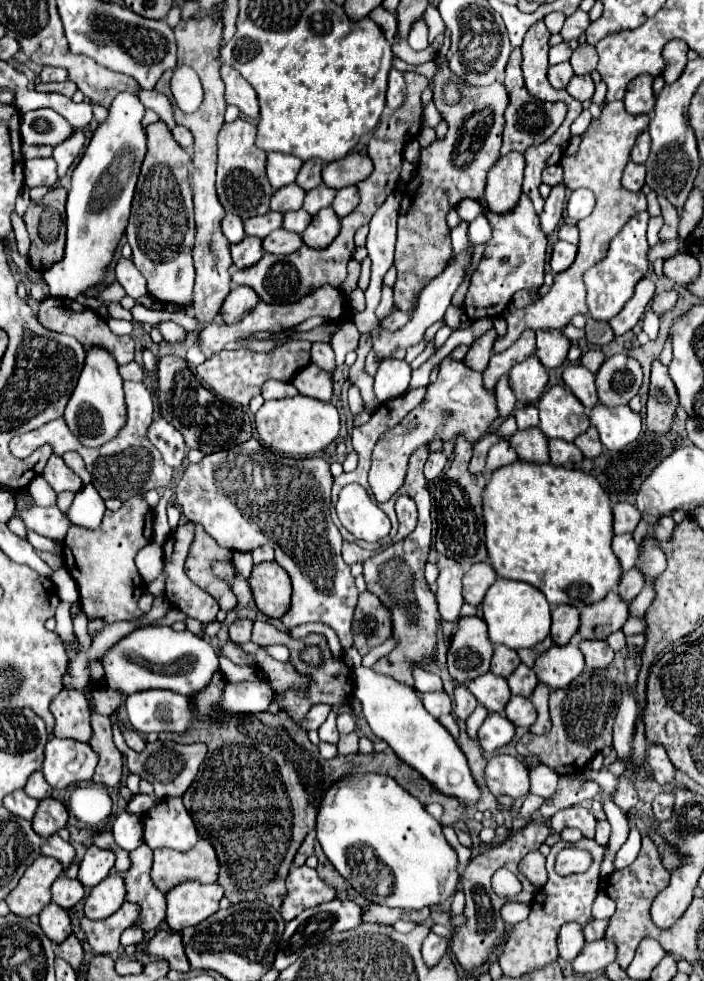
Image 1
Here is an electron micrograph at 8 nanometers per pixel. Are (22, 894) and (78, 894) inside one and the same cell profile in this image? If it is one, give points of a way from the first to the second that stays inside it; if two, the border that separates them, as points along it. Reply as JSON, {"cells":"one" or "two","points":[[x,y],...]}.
{"cells":"two","points":[[51,901],[52,884],[54,883],[54,880],[58,878],[58,876],[63,875]]}

